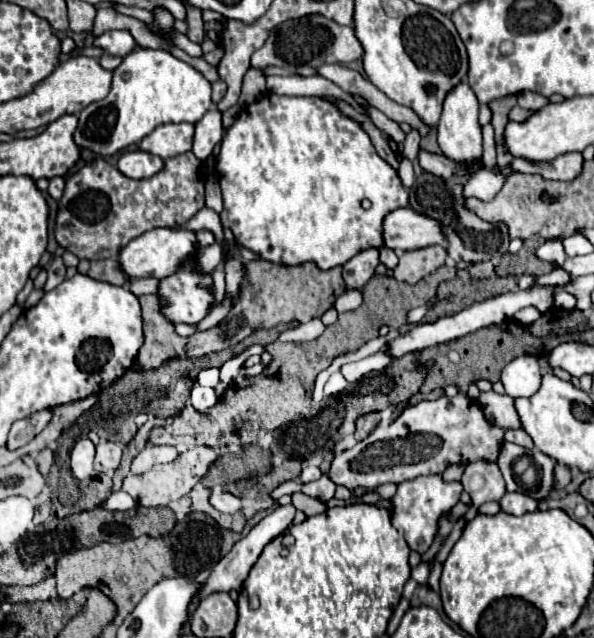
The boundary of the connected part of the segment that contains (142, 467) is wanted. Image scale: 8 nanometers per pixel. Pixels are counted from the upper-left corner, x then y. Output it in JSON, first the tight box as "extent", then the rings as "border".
{"extent":[131,445,179,475],"border":[[[149,445],[133,459],[131,473],[139,475],[139,473],[149,471],[157,463],[171,463],[173,459],[177,459],[177,455],[179,451],[173,445]]]}

